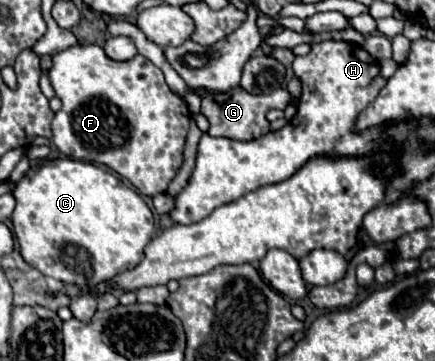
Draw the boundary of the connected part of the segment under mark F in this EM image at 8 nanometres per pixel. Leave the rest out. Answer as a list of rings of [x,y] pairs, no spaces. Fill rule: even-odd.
[[[89,44],[89,46],[71,46],[59,54],[53,56],[53,68],[49,70],[49,80],[51,80],[51,86],[57,94],[57,98],[61,100],[61,110],[55,114],[53,118],[53,144],[59,148],[61,154],[65,154],[67,158],[79,158],[79,160],[85,160],[85,162],[95,162],[95,164],[105,164],[107,168],[115,170],[119,176],[127,178],[141,194],[145,196],[155,196],[155,194],[161,194],[167,190],[169,182],[175,178],[181,162],[183,162],[183,146],[185,146],[185,138],[187,138],[187,132],[189,132],[189,124],[191,124],[191,112],[185,104],[185,100],[181,96],[177,96],[175,92],[171,92],[171,88],[167,86],[165,78],[163,78],[163,72],[151,62],[147,60],[145,56],[137,54],[133,60],[127,60],[127,62],[117,62],[117,60],[111,60],[105,50],[101,46],[95,46],[95,44]]]

